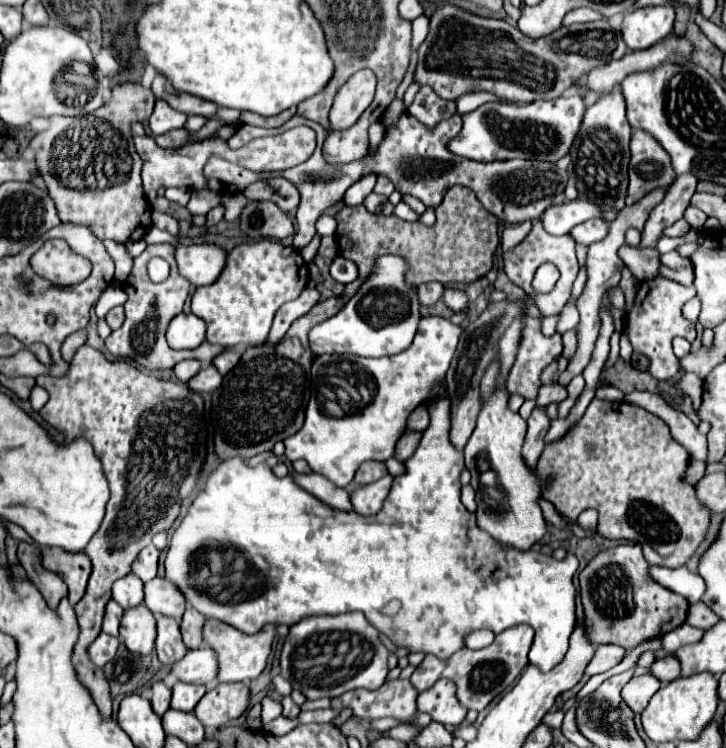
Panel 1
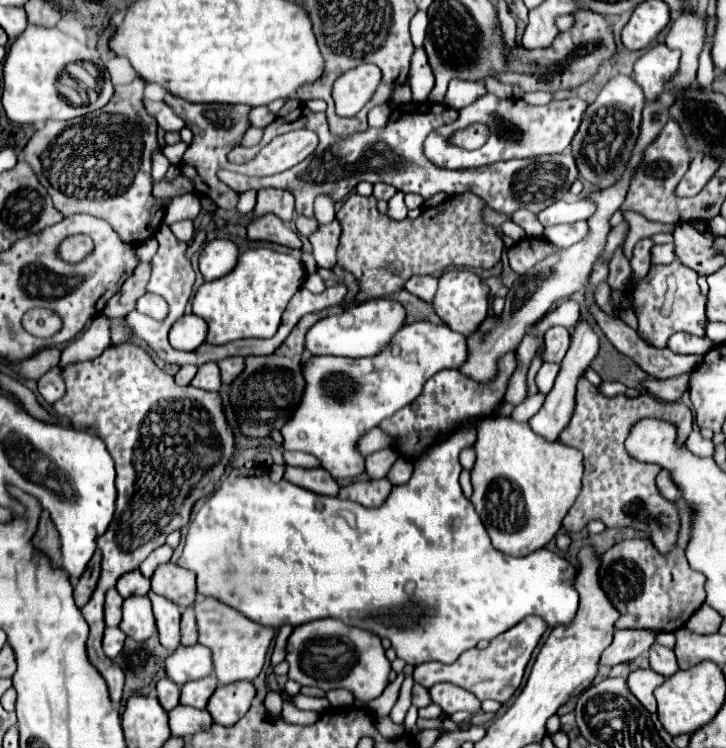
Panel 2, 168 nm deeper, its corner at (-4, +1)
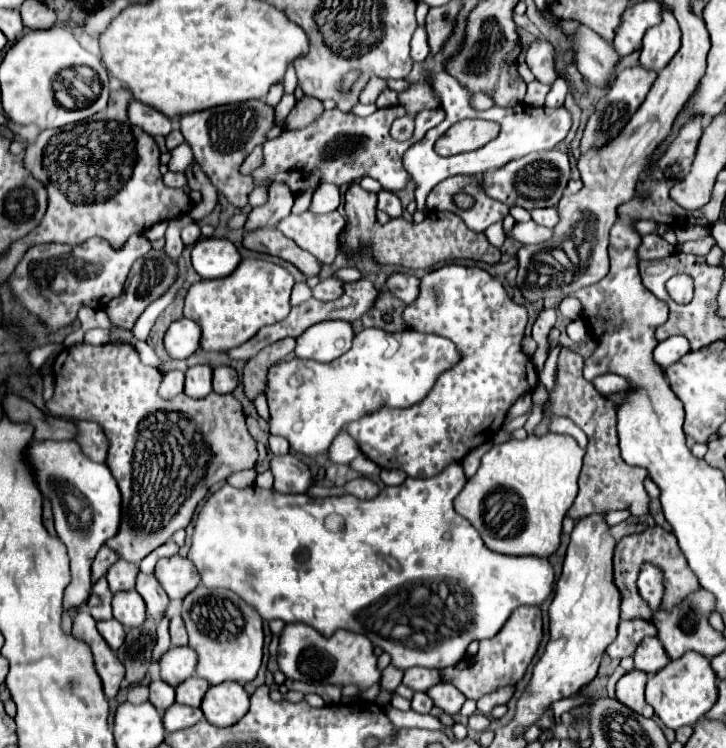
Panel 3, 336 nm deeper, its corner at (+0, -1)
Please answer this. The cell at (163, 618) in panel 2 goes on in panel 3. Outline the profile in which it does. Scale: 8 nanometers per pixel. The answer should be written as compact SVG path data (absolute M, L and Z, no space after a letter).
M138 572L138 580L136 580L136 592L144 598L146 602L146 610L152 618L162 618L166 608L168 608L168 596L164 592L164 588L160 586L160 582L156 580L154 574L144 574Z

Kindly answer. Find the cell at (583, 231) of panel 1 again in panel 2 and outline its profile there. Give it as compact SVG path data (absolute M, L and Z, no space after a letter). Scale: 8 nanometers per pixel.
M574 222L574 224L560 224L544 230L544 238L560 248L568 248L588 236L588 224L586 222Z

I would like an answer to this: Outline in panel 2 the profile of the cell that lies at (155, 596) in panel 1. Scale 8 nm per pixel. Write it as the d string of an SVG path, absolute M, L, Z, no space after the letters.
M172 562L162 564L152 574L152 592L186 608L196 598L196 576Z

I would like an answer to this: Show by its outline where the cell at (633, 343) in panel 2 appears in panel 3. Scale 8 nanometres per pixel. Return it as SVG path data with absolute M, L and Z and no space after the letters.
M564 298L560 302L560 312L562 312L562 316L566 316L570 320L582 318L582 306L580 306L580 302L576 298Z

